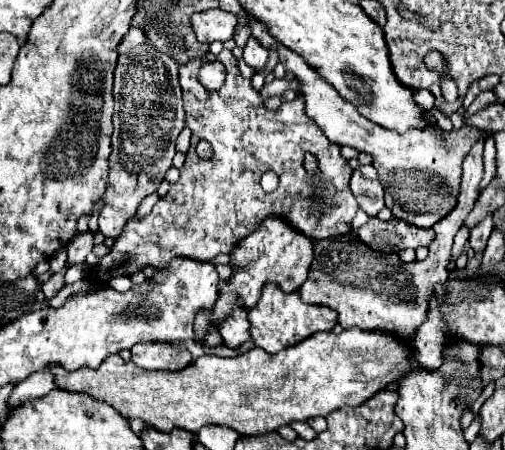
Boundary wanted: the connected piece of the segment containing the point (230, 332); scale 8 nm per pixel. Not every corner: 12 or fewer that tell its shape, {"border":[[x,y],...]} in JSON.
{"border":[[246,309],[220,325],[222,345],[238,349],[250,339]]}

